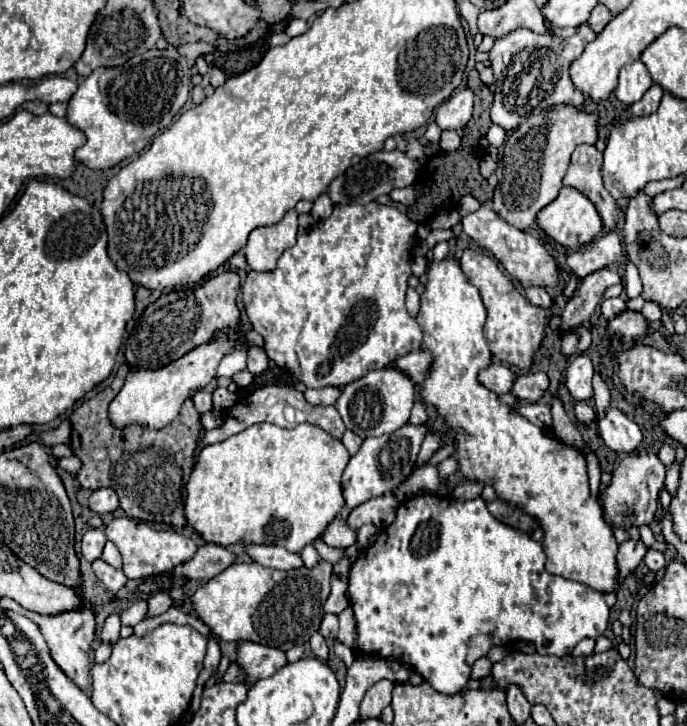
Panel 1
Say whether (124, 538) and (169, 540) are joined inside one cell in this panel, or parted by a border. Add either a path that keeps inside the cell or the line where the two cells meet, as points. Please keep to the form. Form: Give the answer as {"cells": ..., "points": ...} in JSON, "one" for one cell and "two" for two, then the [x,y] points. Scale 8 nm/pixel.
{"cells":"one","points":[[146,549]]}

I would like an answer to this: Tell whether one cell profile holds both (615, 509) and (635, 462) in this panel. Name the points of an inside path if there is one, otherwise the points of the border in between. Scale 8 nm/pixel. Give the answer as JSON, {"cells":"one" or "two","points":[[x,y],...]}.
{"cells":"one","points":[[627,483]]}

